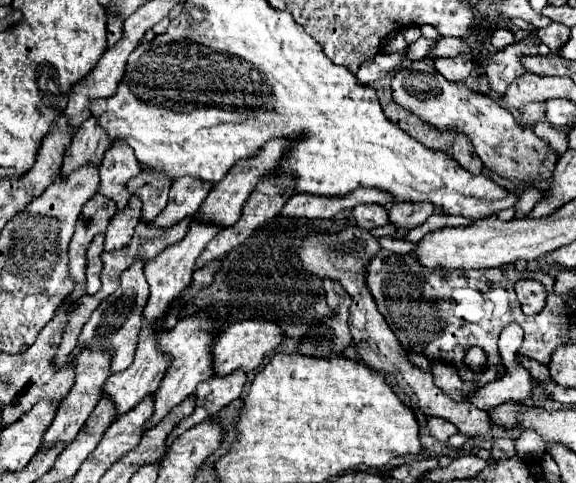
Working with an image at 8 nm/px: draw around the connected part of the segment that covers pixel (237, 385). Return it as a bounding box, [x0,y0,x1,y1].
[167,368,247,444]

